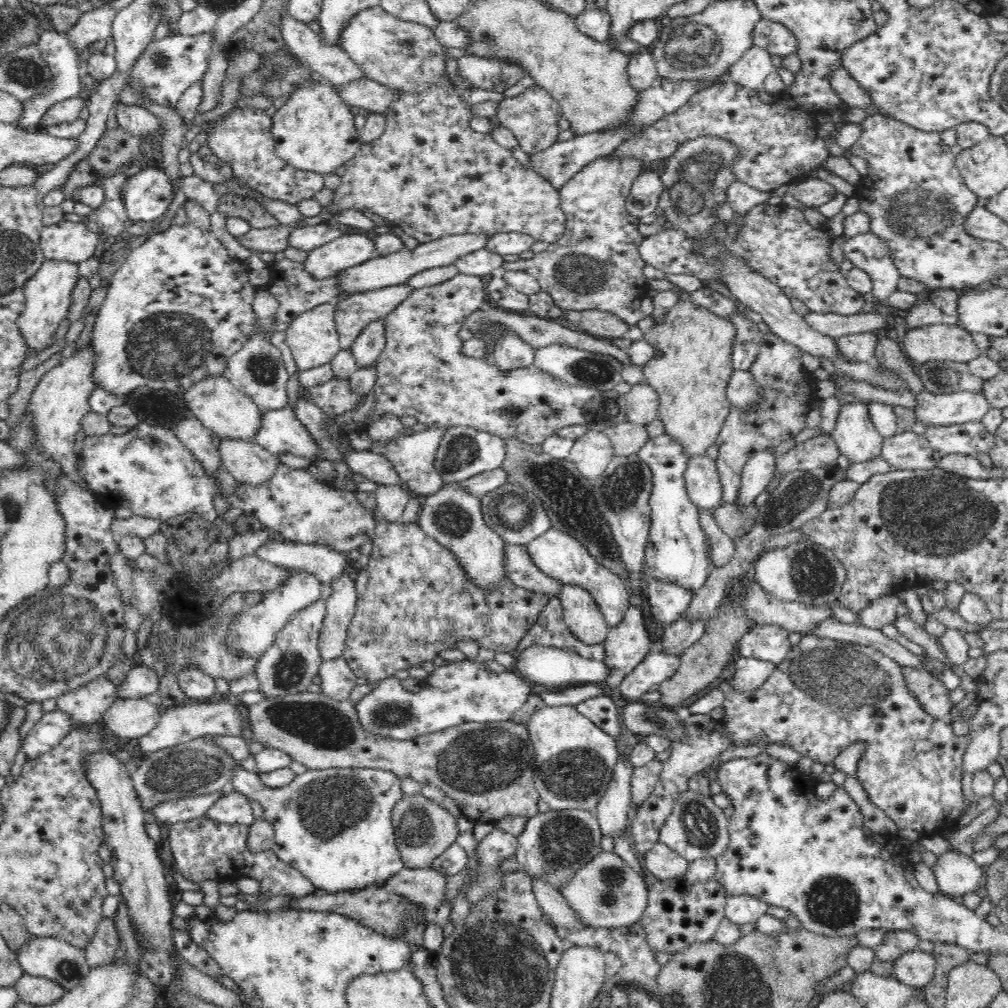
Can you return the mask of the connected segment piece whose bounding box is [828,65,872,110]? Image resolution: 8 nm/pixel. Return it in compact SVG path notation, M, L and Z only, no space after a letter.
M842 65L836 66L828 77L830 77L832 89L851 108L866 110L872 106L872 97L868 95L868 91L864 87L860 87L847 68Z

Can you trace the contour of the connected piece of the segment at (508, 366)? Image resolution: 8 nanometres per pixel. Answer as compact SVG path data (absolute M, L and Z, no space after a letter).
M506 333L495 340L492 358L498 369L509 371L534 365L536 351L522 337Z

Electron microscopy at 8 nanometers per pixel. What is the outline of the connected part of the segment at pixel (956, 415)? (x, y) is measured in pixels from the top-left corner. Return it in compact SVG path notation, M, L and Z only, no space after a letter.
M926 390L916 395L913 408L917 428L924 426L950 426L980 421L991 409L988 399L980 392L950 392L934 394Z

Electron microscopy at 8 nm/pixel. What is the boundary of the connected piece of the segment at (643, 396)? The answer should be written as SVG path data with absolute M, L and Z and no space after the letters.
M648 383L632 385L626 399L628 421L648 425L659 416L659 396Z

